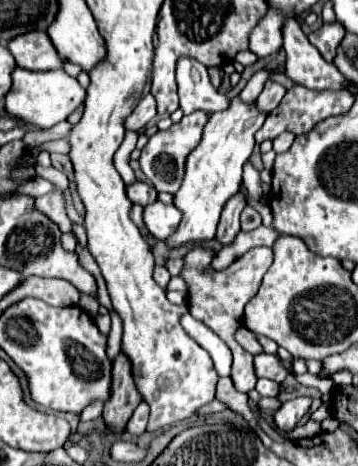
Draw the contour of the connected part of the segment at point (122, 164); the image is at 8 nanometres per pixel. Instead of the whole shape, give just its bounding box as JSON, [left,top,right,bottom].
[114,131,138,185]

